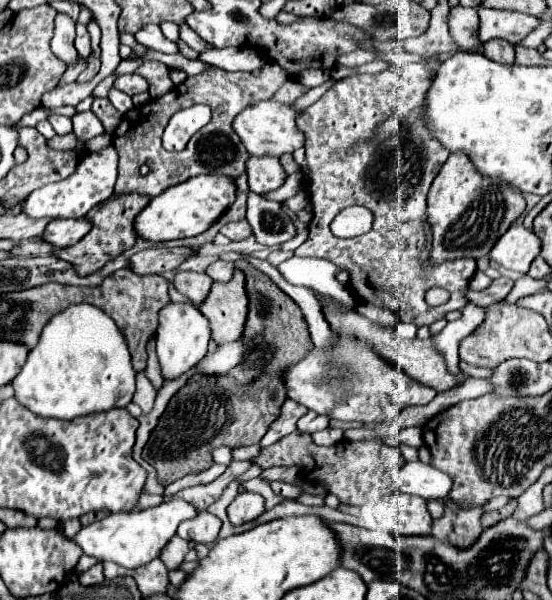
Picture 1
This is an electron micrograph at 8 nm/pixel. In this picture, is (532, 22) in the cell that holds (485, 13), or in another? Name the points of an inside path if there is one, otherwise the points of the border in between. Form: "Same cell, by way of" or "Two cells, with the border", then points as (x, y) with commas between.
Same cell, by way of (501, 18)

